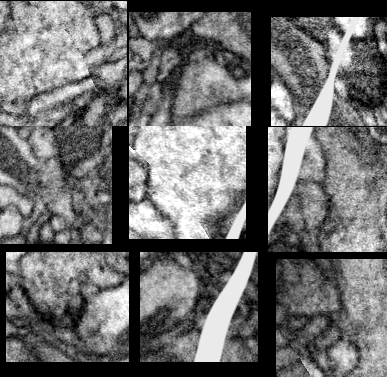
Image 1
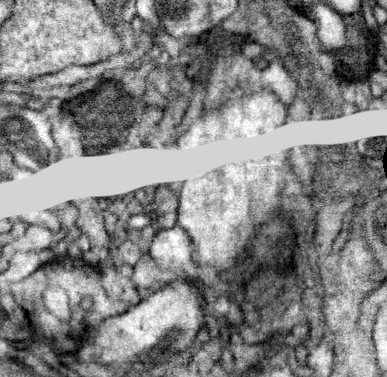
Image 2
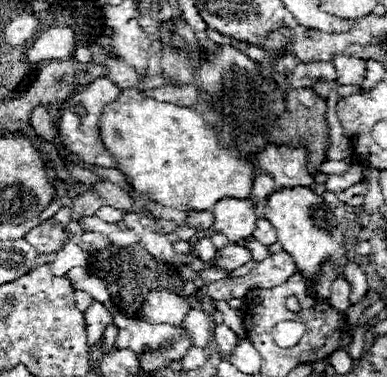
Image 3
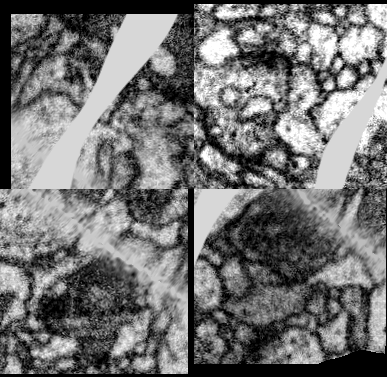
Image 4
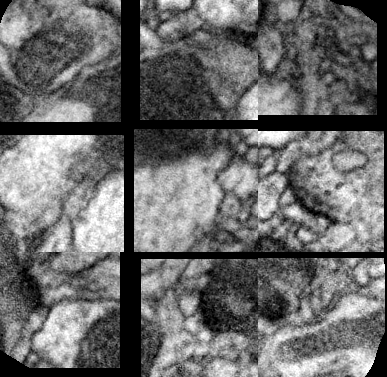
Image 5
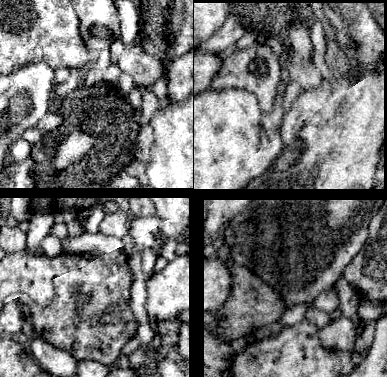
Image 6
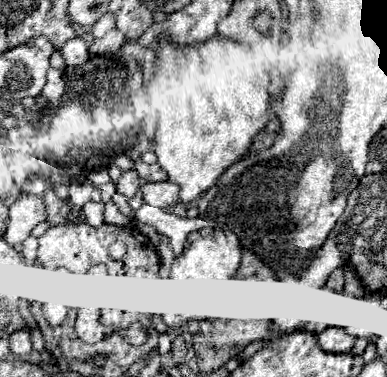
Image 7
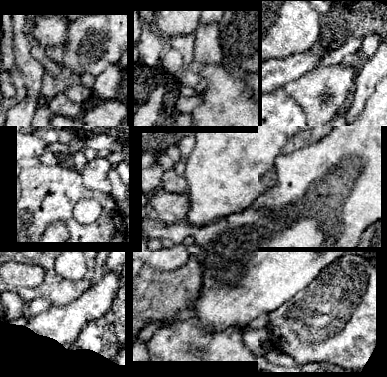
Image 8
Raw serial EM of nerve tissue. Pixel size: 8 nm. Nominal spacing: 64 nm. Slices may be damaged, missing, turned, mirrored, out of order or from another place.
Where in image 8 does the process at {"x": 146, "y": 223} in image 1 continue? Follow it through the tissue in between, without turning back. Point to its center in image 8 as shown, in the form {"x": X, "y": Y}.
{"x": 171, "y": 208}

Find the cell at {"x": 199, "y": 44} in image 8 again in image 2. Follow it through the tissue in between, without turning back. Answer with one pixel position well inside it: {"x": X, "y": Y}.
{"x": 183, "y": 86}

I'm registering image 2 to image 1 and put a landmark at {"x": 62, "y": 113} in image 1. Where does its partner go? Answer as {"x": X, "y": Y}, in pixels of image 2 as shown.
{"x": 68, "y": 93}

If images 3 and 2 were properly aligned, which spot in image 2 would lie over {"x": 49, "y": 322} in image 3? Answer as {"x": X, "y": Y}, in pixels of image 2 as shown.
{"x": 53, "y": 41}

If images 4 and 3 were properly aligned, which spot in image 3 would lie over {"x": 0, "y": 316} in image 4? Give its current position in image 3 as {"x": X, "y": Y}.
{"x": 132, "y": 365}

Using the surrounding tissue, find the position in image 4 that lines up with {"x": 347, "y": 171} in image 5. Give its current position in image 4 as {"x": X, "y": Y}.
{"x": 250, "y": 100}

